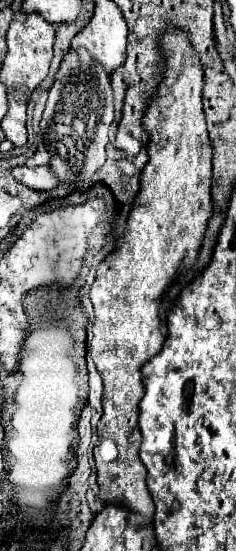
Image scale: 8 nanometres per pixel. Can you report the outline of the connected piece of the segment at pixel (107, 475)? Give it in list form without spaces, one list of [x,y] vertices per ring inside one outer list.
[[[166,27],[160,35],[160,49],[164,53],[164,77],[156,89],[156,93],[148,99],[146,113],[142,117],[144,129],[150,135],[148,141],[148,163],[140,173],[140,191],[134,197],[126,233],[118,237],[116,249],[98,265],[96,281],[90,289],[90,299],[94,303],[94,339],[90,341],[90,355],[96,363],[96,369],[104,381],[104,413],[98,421],[98,437],[94,457],[98,469],[98,485],[100,497],[106,505],[120,505],[130,507],[132,511],[144,515],[152,521],[154,515],[154,501],[146,485],[146,467],[140,461],[140,443],[142,433],[138,427],[138,403],[144,397],[142,385],[142,365],[152,359],[164,345],[164,335],[160,333],[160,297],[180,271],[180,267],[192,267],[198,249],[206,231],[206,223],[212,215],[212,197],[210,197],[210,183],[212,183],[212,147],[208,139],[206,119],[202,111],[202,87],[204,87],[204,69],[194,51],[188,33],[176,27]]]

